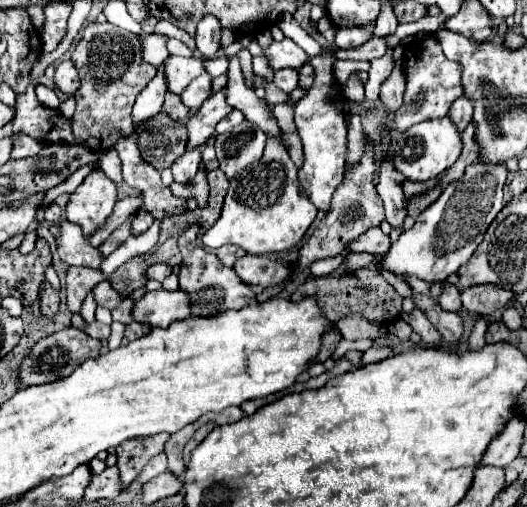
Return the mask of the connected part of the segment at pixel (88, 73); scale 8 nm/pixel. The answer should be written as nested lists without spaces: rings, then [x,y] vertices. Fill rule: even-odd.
[[[89,23],[83,29],[83,37],[77,43],[71,61],[79,69],[81,87],[75,93],[77,109],[73,115],[73,135],[79,145],[85,145],[97,153],[111,149],[117,139],[133,133],[131,109],[137,95],[155,77],[157,67],[141,59],[139,35],[115,27],[111,23]]]

